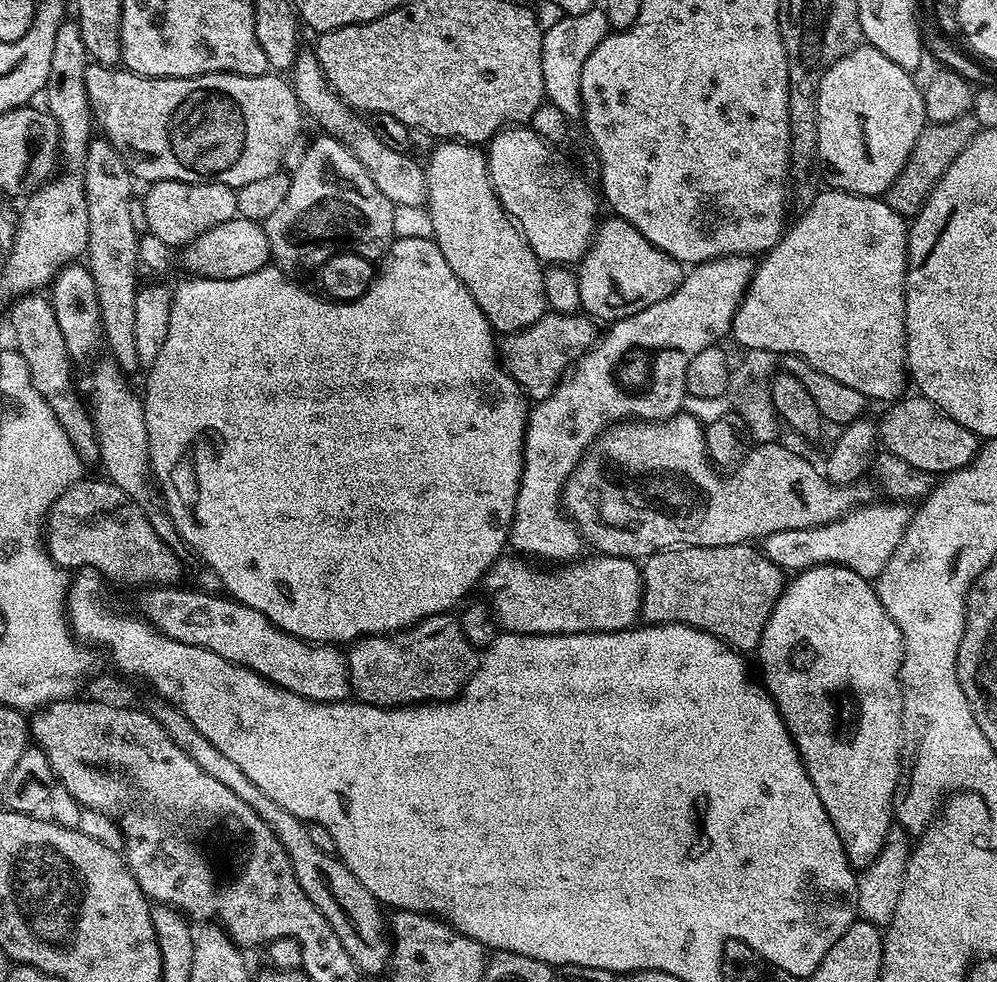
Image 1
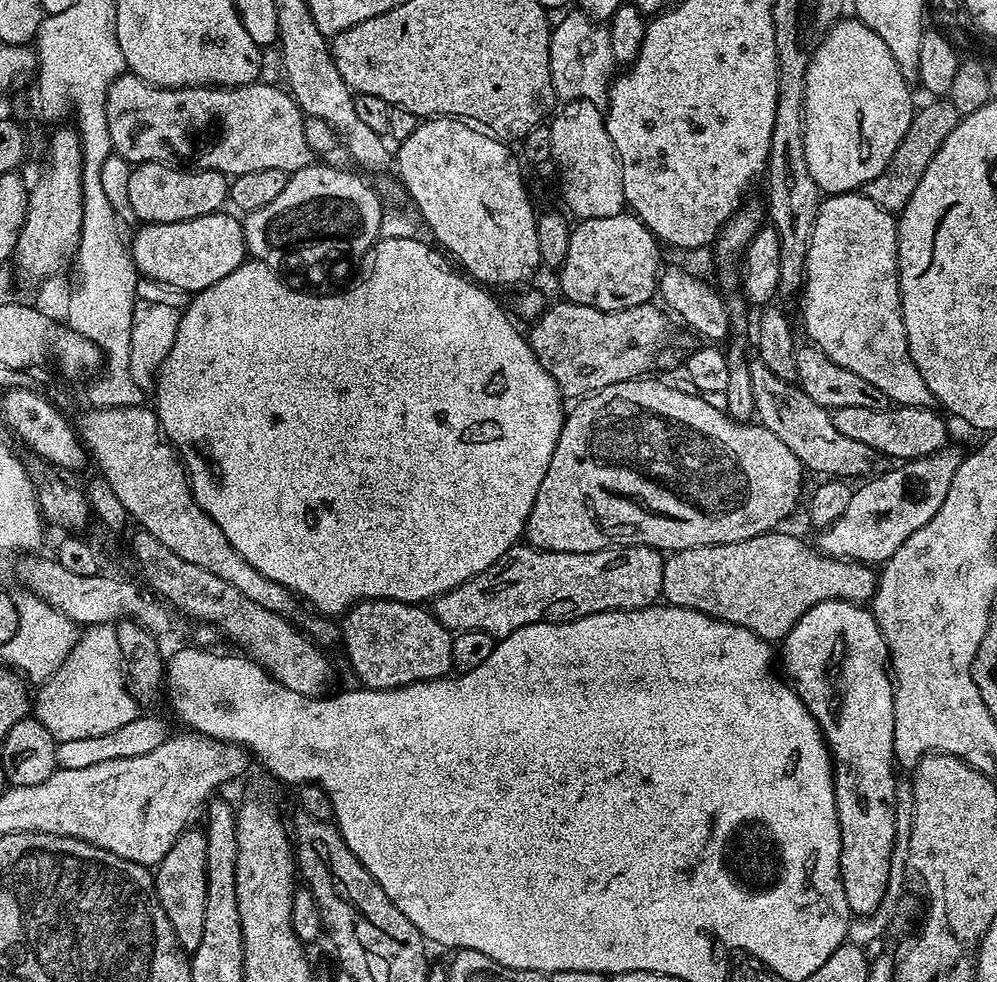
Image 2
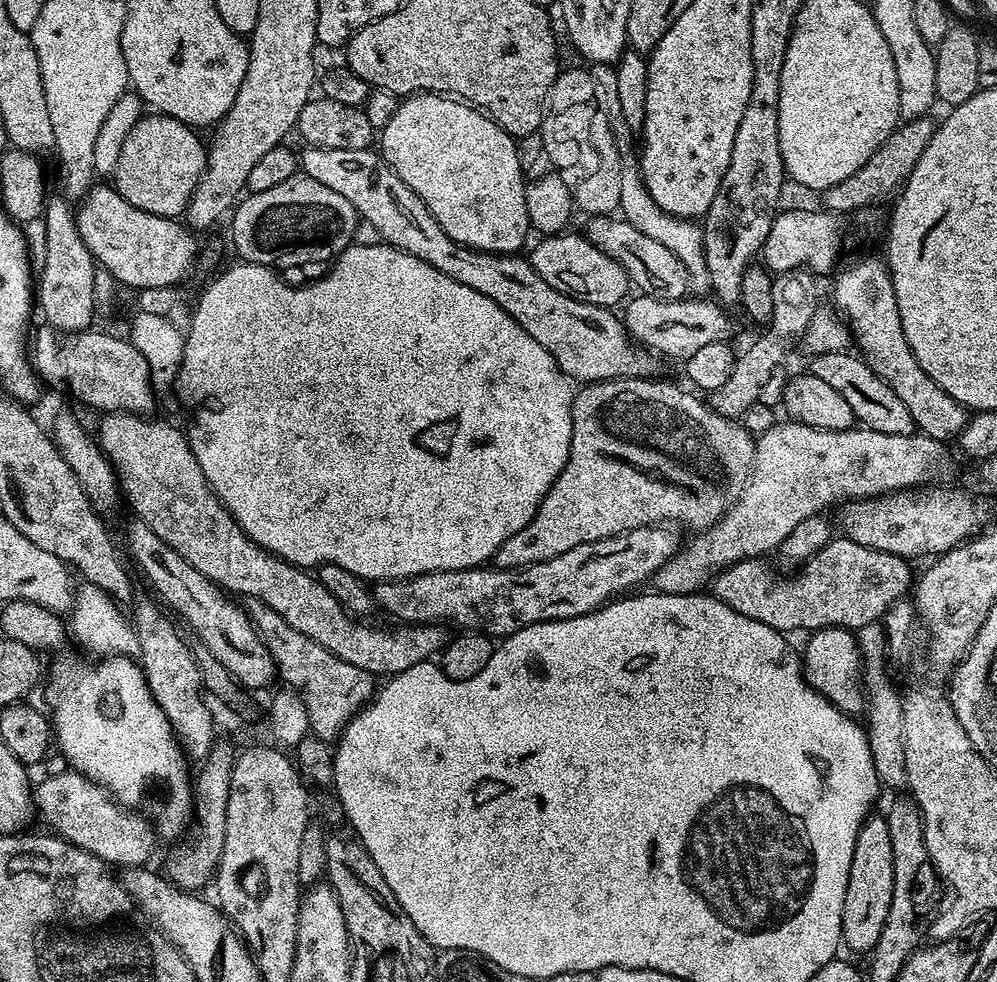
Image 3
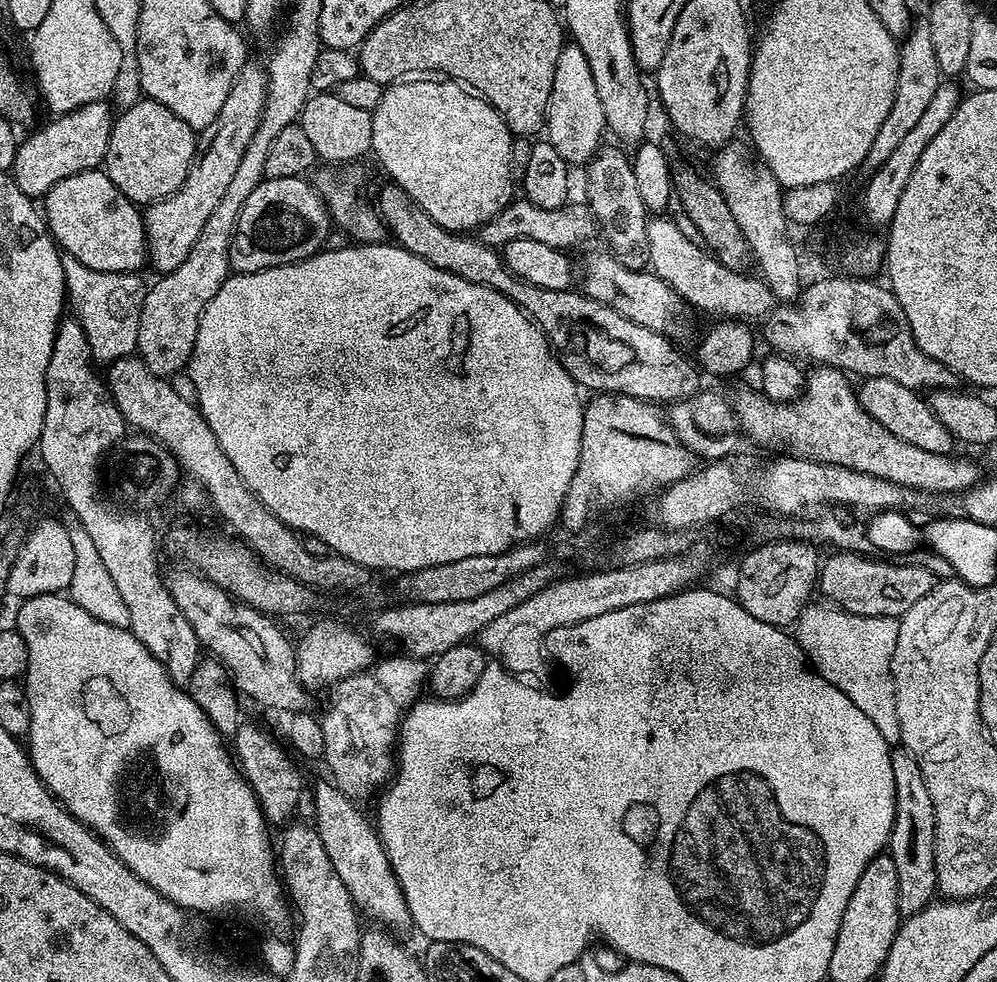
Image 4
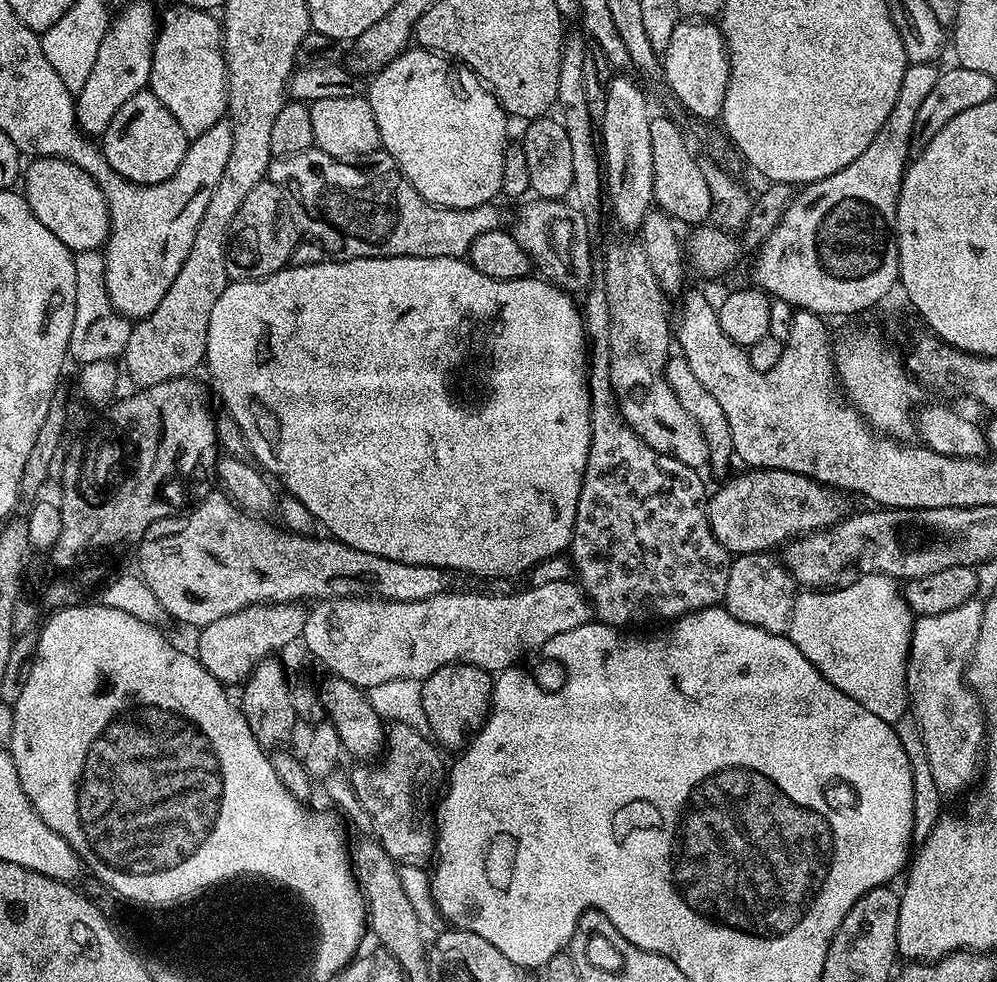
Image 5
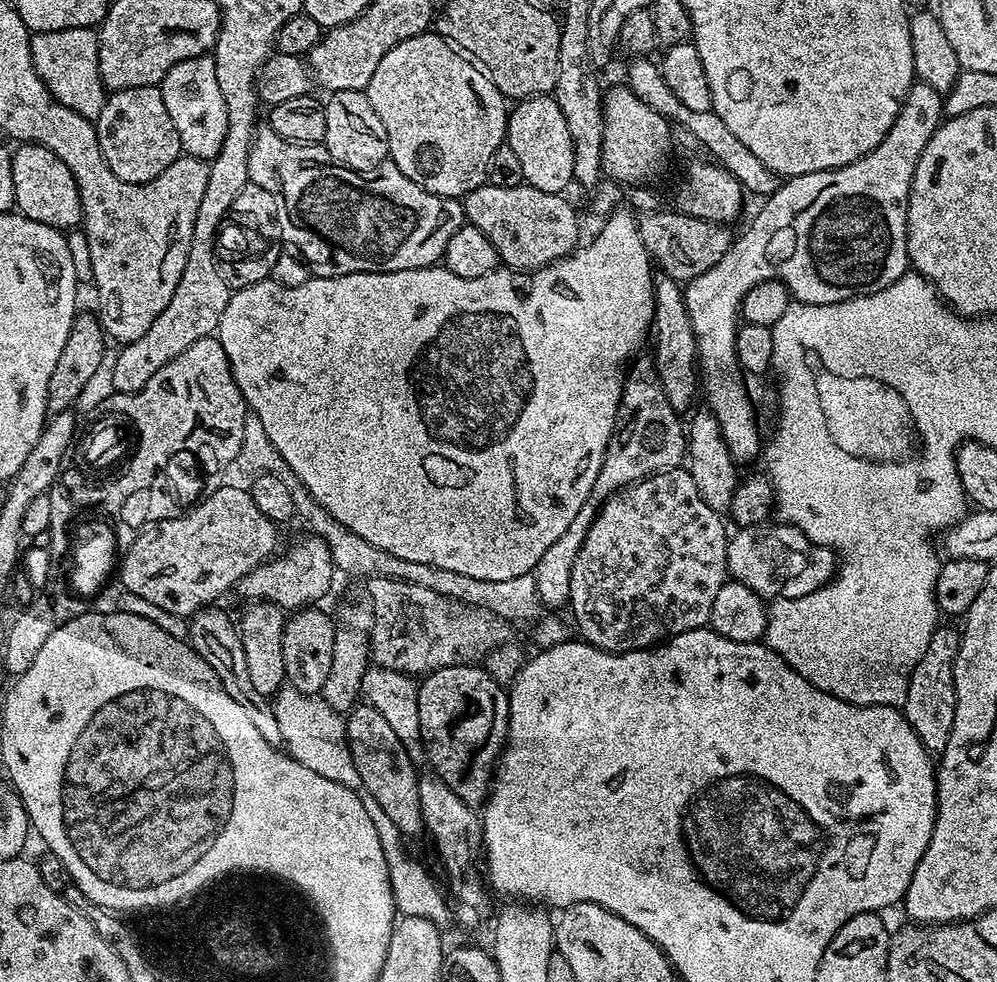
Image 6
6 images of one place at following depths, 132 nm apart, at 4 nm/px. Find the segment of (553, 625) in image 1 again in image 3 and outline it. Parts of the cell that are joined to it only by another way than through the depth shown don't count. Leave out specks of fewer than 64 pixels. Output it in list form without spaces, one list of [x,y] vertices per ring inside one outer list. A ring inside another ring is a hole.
[[[648,524],[645,528],[635,528],[598,542],[586,542],[550,558],[525,568],[498,568],[481,566],[466,570],[446,570],[445,572],[427,572],[411,576],[405,580],[381,580],[371,585],[371,594],[375,607],[397,616],[397,621],[405,624],[456,623],[460,630],[471,630],[489,638],[503,638],[522,630],[539,620],[565,620],[571,616],[581,616],[592,612],[619,597],[631,593],[639,584],[647,585],[652,575],[663,566],[671,556],[682,547],[682,540],[675,536],[673,529],[658,524]]]

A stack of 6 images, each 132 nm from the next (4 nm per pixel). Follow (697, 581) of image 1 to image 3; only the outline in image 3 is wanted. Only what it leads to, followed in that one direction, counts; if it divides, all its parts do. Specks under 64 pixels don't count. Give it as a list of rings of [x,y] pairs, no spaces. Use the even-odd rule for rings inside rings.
[[[833,538],[818,554],[814,554],[804,564],[795,569],[793,576],[779,576],[770,565],[764,564],[763,559],[739,560],[716,573],[710,584],[711,595],[716,596],[726,606],[738,610],[746,618],[754,622],[762,622],[770,626],[775,632],[793,634],[800,632],[803,628],[815,630],[817,628],[847,628],[859,630],[868,624],[877,623],[884,613],[905,599],[909,595],[914,584],[914,572],[907,559],[894,554],[886,554],[882,550],[874,550],[862,546],[858,542],[847,538]]]

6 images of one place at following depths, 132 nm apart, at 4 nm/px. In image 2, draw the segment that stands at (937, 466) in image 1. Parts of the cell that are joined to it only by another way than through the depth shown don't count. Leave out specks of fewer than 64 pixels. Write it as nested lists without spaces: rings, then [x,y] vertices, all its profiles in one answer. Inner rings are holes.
[[[842,406],[835,409],[831,415],[839,433],[844,434],[846,438],[865,443],[876,453],[893,456],[893,461],[896,462],[929,456],[949,443],[948,428],[943,420],[945,417],[932,408],[889,406],[882,410],[866,410],[866,406]]]

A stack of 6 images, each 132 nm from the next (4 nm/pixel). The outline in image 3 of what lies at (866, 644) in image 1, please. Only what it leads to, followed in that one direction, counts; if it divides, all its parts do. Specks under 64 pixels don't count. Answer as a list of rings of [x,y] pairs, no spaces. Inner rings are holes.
[[[817,628],[811,633],[808,645],[802,648],[802,667],[808,685],[818,690],[834,706],[849,714],[863,713],[866,708],[866,692],[862,687],[862,653],[859,639],[847,628]],[[869,815],[860,828],[858,842],[854,842],[854,862],[850,862],[850,874],[846,882],[846,902],[842,902],[842,944],[845,949],[853,948],[856,952],[871,953],[872,947],[878,942],[878,934],[882,934],[882,926],[886,926],[886,914],[890,914],[890,902],[894,894],[894,850],[890,850],[890,826],[883,815]]]

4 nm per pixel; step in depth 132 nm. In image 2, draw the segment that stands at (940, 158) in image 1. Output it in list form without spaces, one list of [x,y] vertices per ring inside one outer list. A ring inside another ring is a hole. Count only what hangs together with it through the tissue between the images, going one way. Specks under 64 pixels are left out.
[[[932,98],[929,101],[925,108],[917,107],[913,111],[912,121],[906,130],[906,138],[898,142],[898,150],[894,150],[894,158],[888,163],[886,170],[882,170],[878,178],[874,178],[862,189],[863,195],[868,196],[870,202],[882,206],[882,210],[893,214],[901,212],[906,202],[910,202],[910,194],[914,194],[918,182],[922,182],[922,174],[926,174],[926,166],[930,166],[930,158],[938,154],[938,146],[942,146],[950,130],[958,126],[961,114],[948,98]]]

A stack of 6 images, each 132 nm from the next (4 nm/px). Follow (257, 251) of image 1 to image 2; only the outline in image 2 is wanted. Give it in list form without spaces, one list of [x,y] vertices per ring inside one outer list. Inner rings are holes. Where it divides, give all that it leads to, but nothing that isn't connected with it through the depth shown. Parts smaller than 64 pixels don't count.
[[[227,211],[211,212],[202,218],[190,218],[186,222],[162,222],[161,224],[141,223],[130,243],[130,255],[136,264],[136,271],[148,280],[181,288],[187,294],[195,294],[222,282],[226,274],[234,274],[240,264],[245,263],[244,225],[239,219],[227,216]]]

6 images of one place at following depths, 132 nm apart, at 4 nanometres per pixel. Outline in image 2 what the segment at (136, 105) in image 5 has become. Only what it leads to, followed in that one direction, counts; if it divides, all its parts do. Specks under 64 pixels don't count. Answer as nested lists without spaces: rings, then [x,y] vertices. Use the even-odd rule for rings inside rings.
[[[146,162],[131,169],[129,180],[130,203],[140,222],[186,222],[190,218],[202,218],[211,212],[221,211],[228,200],[229,177],[222,172],[191,170],[183,172],[171,168],[171,163]]]

